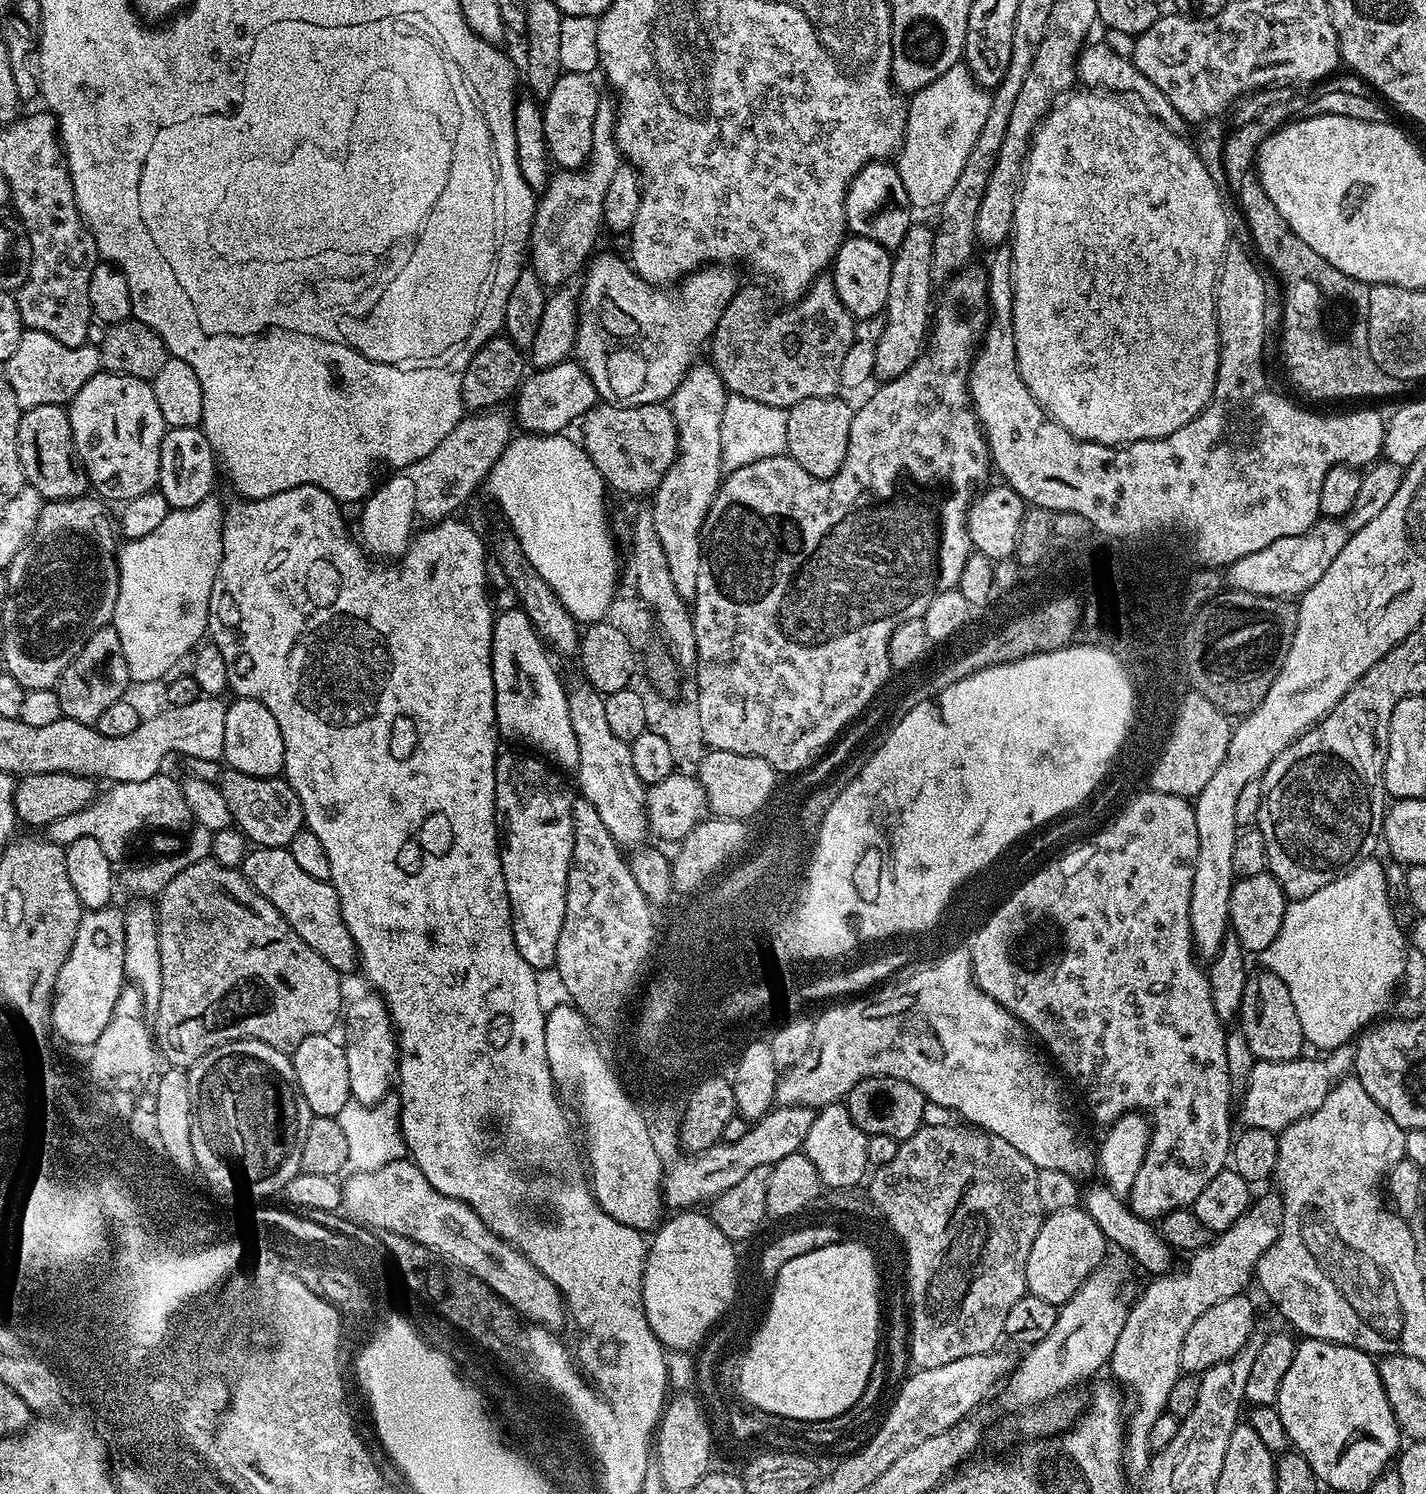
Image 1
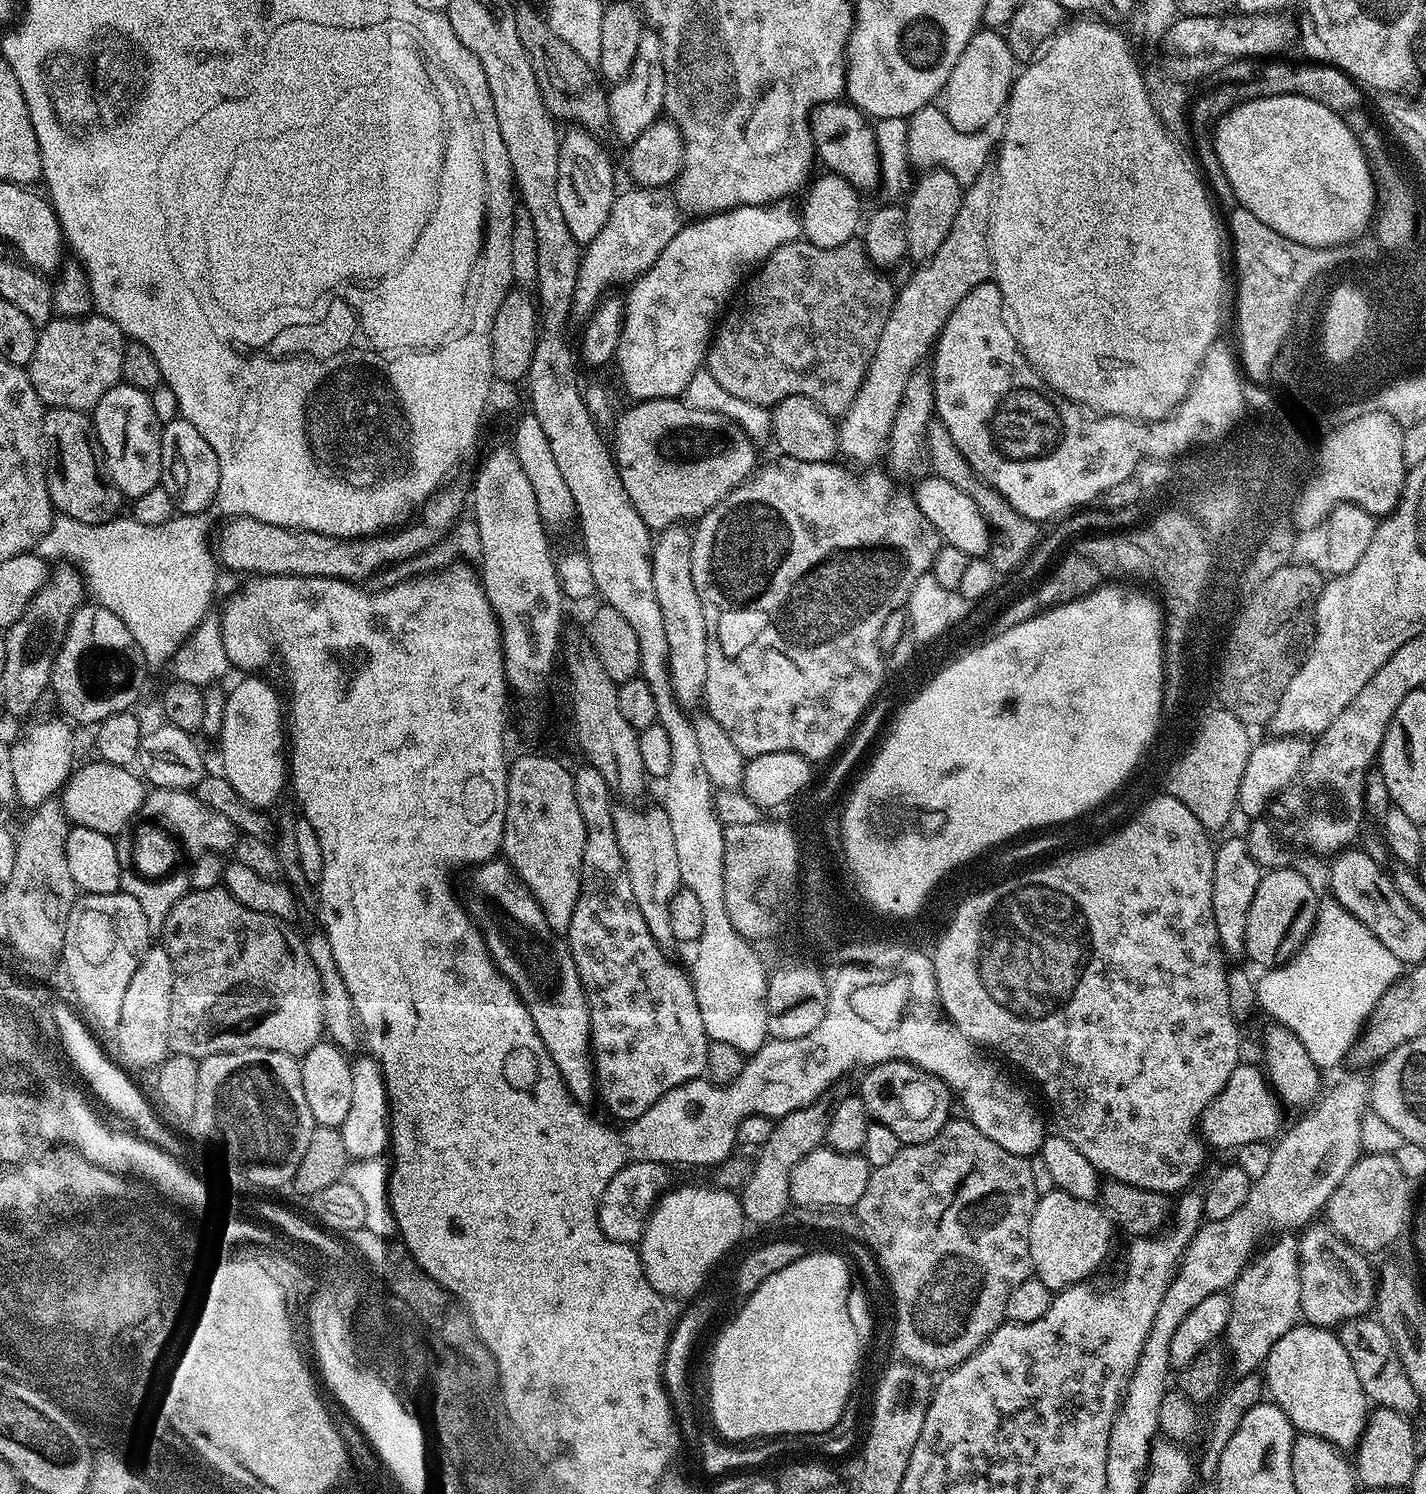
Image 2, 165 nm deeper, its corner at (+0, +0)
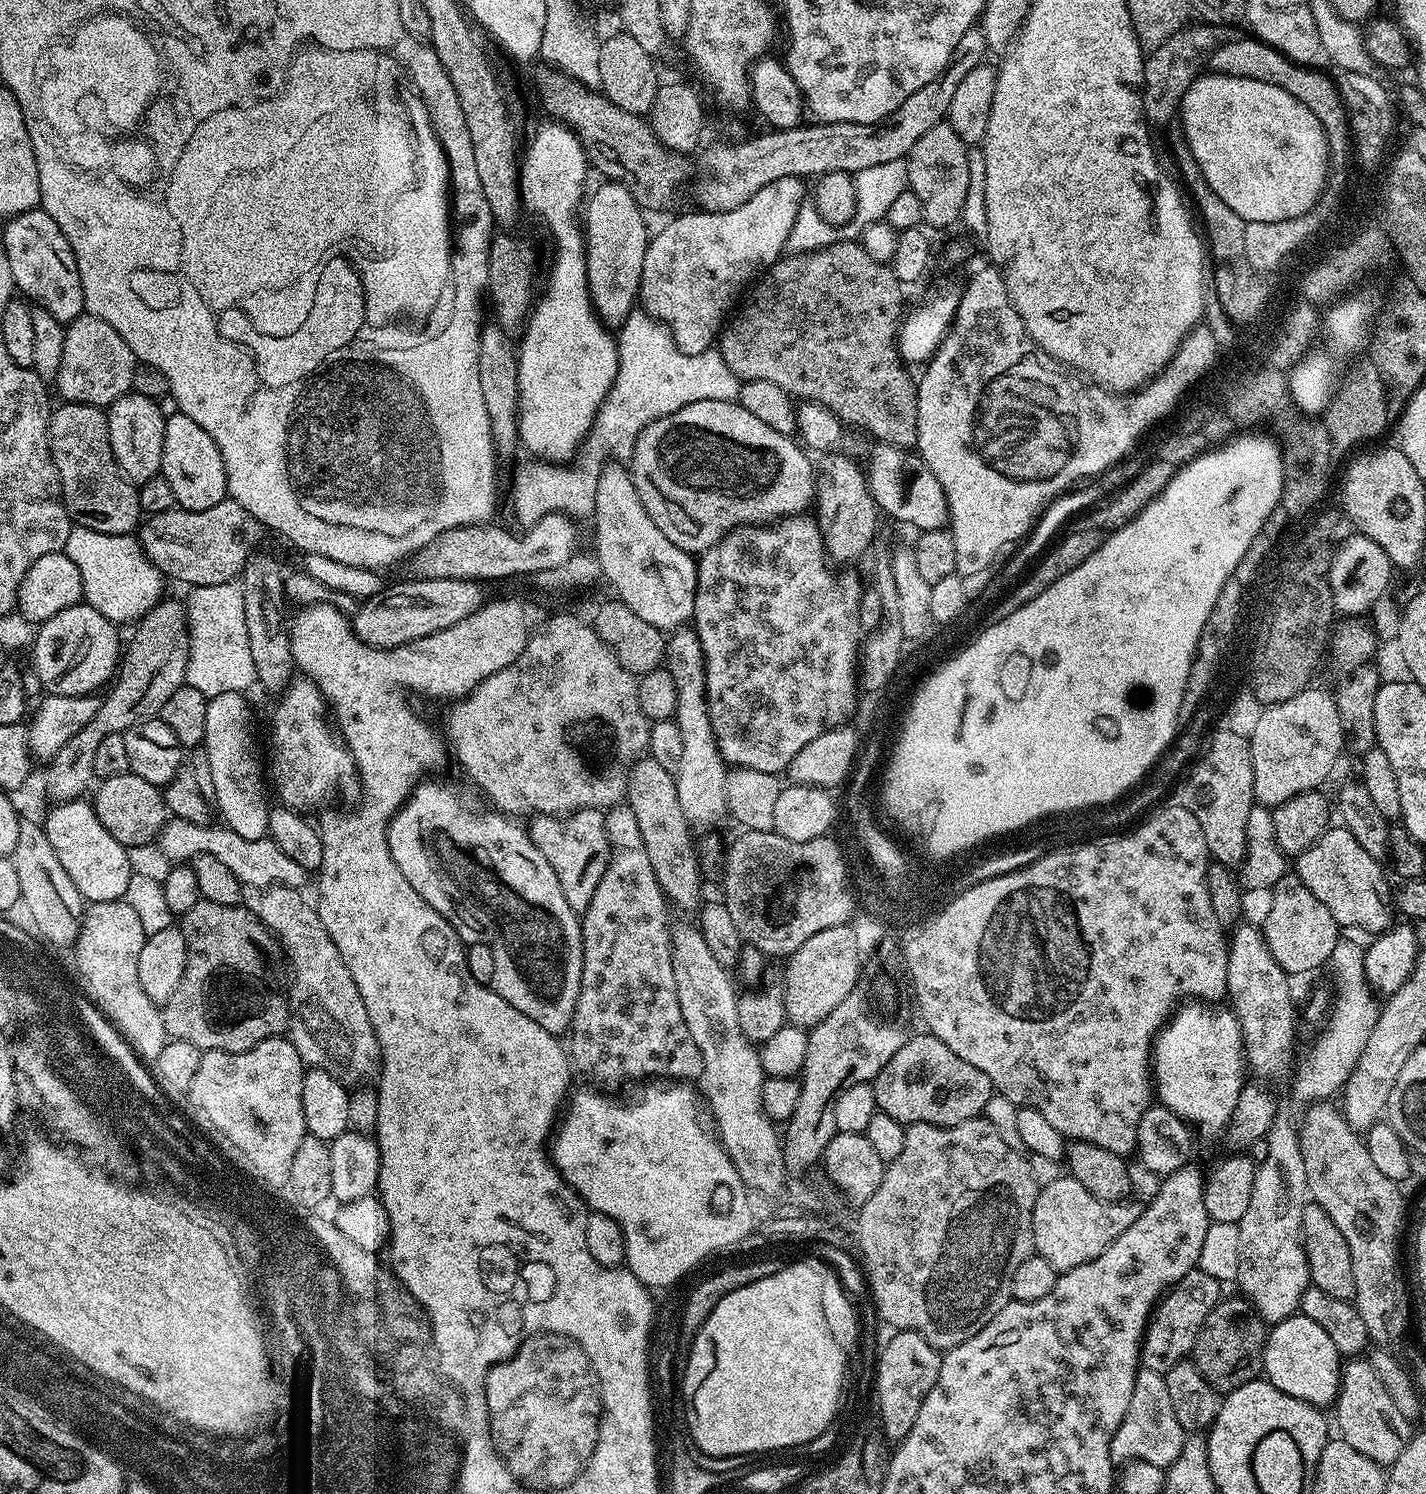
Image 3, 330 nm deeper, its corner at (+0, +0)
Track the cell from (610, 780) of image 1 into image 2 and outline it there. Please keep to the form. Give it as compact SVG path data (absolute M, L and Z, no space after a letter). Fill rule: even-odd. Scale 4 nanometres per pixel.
M616 806L612 810L614 834L622 850L622 862L630 878L630 890L634 890L634 902L650 926L650 934L661 946L673 939L670 930L670 905L674 894L682 885L678 872L677 849L674 847L673 831L670 819L663 807L648 808L643 812L640 806ZM624 807L624 808L620 808Z

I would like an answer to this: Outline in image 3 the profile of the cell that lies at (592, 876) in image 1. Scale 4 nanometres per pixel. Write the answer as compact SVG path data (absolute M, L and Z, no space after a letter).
M621 802L607 809L604 812L604 825L606 826L606 838L608 839L608 865L606 872L602 874L602 882L598 882L598 890L594 890L594 898L590 898L590 906L586 906L586 910L580 916L580 933L582 934L582 942L584 943L584 961L582 962L582 982L580 983L580 993L578 994L578 1002L574 1010L574 1018L572 1019L572 1027L570 1029L570 1037L572 1041L567 1041L566 1048L570 1053L570 1059L574 1065L575 1071L580 1072L584 1076L593 1076L596 1080L601 1080L604 1084L628 1084L631 1080L640 1080L639 1082L648 1082L653 1078L662 1080L672 1080L675 1082L696 1082L699 1081L702 1074L702 1054L698 1054L698 1046L694 1046L694 1038L690 1038L690 1030L686 1030L686 1022L682 1022L682 1006L678 1006L678 990L674 982L674 966L672 965L672 928L668 924L668 912L670 913L667 901L664 899L664 892L658 886L658 878L654 878L654 870L650 866L650 858L646 855L646 845L642 843L642 834L638 831L638 822L634 819L634 810L628 808L627 803Z

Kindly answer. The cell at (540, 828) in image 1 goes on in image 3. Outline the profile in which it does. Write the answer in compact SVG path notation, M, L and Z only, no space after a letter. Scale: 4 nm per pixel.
M583 808L577 812L569 812L567 816L533 816L526 831L531 836L534 846L542 853L542 858L554 866L554 874L558 874L558 886L562 886L562 894L566 902L577 914L583 914L586 906L590 906L590 898L594 898L594 890L598 890L598 882L602 882L602 874L608 865L608 839L604 825L604 812L598 808Z

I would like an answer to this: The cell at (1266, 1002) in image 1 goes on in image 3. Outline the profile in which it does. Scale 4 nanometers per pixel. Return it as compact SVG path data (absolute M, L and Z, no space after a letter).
M1317 1102L1308 1105L1303 1113L1304 1126L1300 1126L1300 1149L1302 1162L1306 1162L1306 1178L1311 1203L1322 1206L1334 1222L1338 1230L1342 1230L1342 1238L1346 1238L1346 1246L1350 1246L1350 1266L1354 1270L1354 1303L1362 1322L1366 1322L1368 1339L1373 1345L1396 1350L1410 1332L1410 1303L1408 1304L1408 1288L1404 1285L1404 1276L1400 1273L1400 1244L1396 1235L1404 1224L1404 1196L1400 1193L1401 1185L1395 1180L1386 1178L1386 1174L1378 1171L1370 1158L1370 1150L1362 1139L1361 1133L1348 1123L1339 1107L1331 1108L1328 1102Z

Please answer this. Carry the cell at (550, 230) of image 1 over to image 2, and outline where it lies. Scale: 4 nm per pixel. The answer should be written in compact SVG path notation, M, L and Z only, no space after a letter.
M654 30L641 31L638 38L638 50L632 59L630 74L617 84L611 85L608 92L608 123L614 129L616 136L623 142L631 142L646 130L654 121L661 119L664 112L664 94L666 92L666 74L662 54L664 47L660 36Z

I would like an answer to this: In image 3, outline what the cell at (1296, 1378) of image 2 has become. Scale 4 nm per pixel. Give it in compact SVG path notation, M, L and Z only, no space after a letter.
M1297 1314L1287 1316L1267 1329L1262 1372L1271 1384L1282 1390L1282 1394L1290 1394L1290 1398L1298 1398L1321 1410L1327 1409L1327 1404L1328 1407L1335 1405L1340 1392L1341 1371L1340 1351L1318 1322Z

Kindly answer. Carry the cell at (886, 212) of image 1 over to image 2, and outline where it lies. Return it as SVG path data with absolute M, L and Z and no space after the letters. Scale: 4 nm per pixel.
M831 100L812 111L810 123L819 163L824 163L829 173L841 176L864 194L880 184L880 151L876 145L876 130L859 108L853 108L848 102Z

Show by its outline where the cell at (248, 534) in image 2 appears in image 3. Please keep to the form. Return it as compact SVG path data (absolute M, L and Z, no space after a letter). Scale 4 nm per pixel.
M226 498L218 506L210 506L210 510L188 512L177 506L171 512L148 516L139 525L138 539L148 561L159 572L187 586L204 587L230 583L241 575L248 556L257 547L256 531L256 519L238 502Z

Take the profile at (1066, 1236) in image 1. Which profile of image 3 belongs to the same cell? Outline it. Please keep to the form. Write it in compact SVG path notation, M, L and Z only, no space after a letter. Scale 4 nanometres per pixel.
M1061 1174L1050 1186L1040 1188L1036 1193L1034 1214L1032 1215L1032 1247L1035 1255L1046 1258L1057 1274L1074 1270L1074 1266L1082 1266L1098 1254L1102 1254L1126 1230L1126 1226L1134 1226L1140 1216L1139 1203L1123 1200L1103 1200L1094 1198L1082 1182L1073 1176Z

